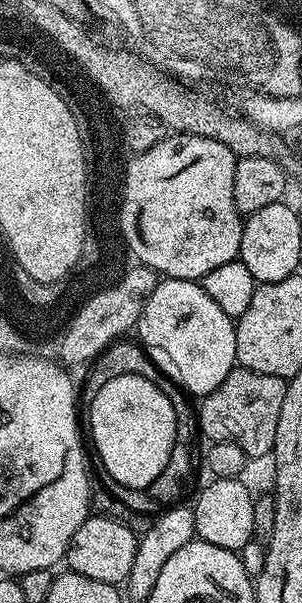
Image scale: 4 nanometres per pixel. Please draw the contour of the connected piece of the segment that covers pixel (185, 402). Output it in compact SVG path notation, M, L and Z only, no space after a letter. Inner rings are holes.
M125 338L118 339L110 344L108 348L104 348L93 360L91 367L88 369L88 376L85 377L83 396L86 401L93 400L95 394L99 394L103 382L111 382L111 378L119 378L123 374L135 374L136 376L145 376L151 382L155 382L155 386L159 386L159 390L163 390L163 394L167 394L167 398L171 398L171 406L175 406L175 414L177 415L175 438L178 442L171 449L171 458L167 458L169 472L165 472L165 476L161 476L161 480L157 480L157 496L161 496L161 500L166 500L170 506L173 506L180 501L177 499L188 490L189 483L193 480L193 447L196 446L197 440L199 441L195 404L172 375L169 375L170 377L164 376L153 365L153 360L149 357L152 355L140 343L128 344L127 341L128 339Z

